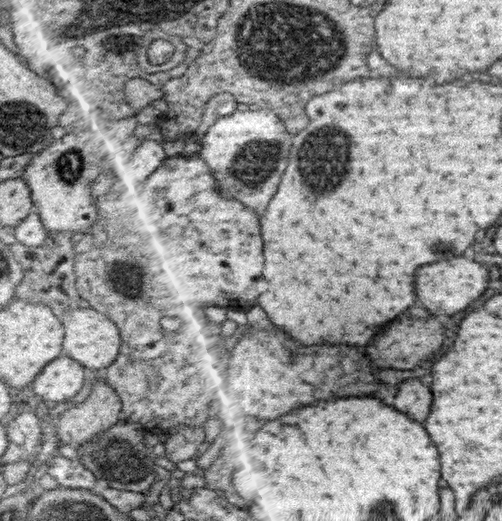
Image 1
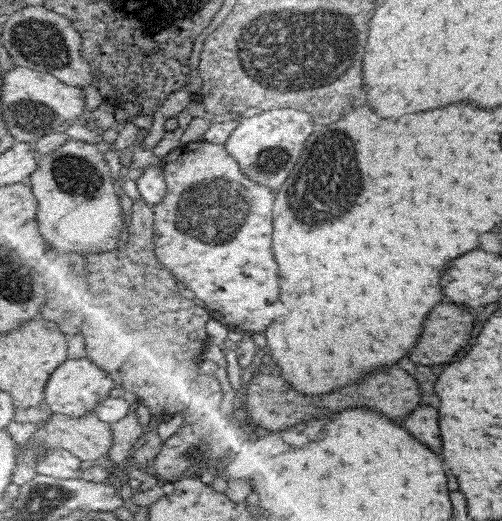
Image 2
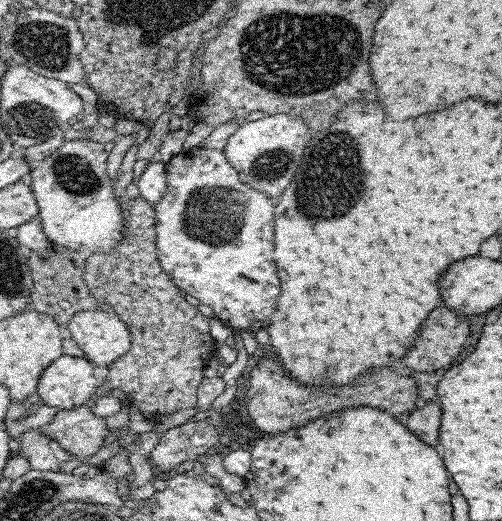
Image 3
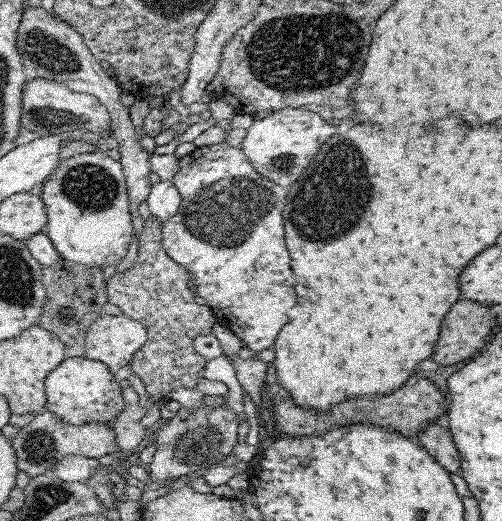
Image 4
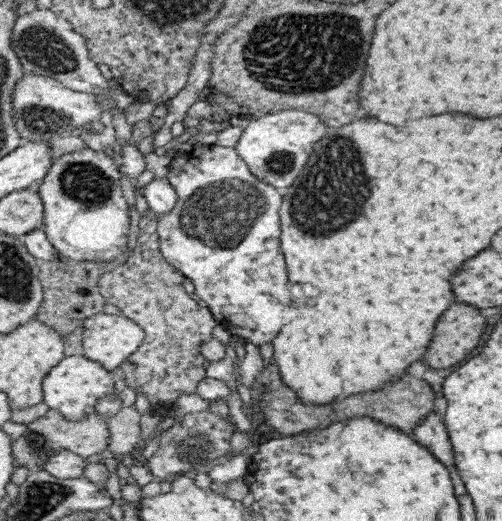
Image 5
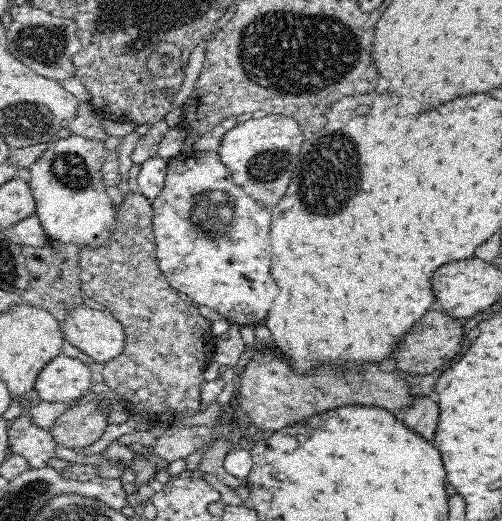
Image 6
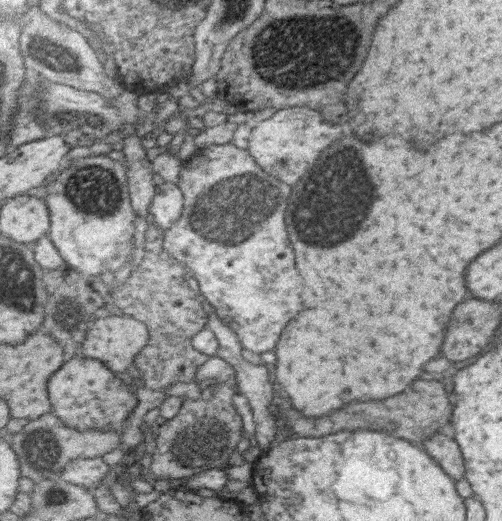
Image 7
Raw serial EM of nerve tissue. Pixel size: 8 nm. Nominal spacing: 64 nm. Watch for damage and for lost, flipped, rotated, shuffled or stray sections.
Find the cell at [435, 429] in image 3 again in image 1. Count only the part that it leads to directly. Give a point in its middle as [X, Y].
[416, 400]

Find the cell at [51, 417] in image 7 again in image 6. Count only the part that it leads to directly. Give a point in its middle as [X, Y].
[80, 428]

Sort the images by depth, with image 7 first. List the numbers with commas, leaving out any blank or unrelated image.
7, 4, 5, 2, 3, 6, 1

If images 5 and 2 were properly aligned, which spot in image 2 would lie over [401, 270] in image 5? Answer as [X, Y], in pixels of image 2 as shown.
[397, 266]

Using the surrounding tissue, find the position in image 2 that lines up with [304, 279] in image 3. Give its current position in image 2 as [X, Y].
[300, 275]

